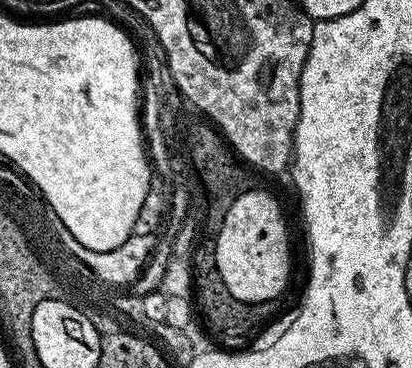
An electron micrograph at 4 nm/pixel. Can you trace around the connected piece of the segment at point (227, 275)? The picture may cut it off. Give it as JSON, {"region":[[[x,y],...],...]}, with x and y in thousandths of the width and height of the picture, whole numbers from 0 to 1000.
{"region":[[[612,508],[597,524],[583,524],[539,582],[541,614],[532,622],[532,647],[517,674],[517,707],[527,739],[575,813],[602,823],[631,818],[665,821],[667,807],[687,796],[697,761],[706,753],[706,655],[697,647],[697,601],[687,592],[687,568],[648,524],[626,508]]]}

